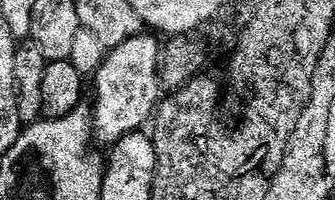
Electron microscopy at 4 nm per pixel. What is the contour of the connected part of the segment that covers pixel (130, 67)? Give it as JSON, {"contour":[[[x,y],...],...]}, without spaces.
{"contour":[[[139,34],[128,38],[128,42],[107,51],[103,64],[92,76],[95,96],[92,103],[94,130],[97,139],[103,140],[106,146],[117,144],[118,139],[127,136],[129,132],[145,129],[158,111],[164,89],[158,73],[162,48],[157,39],[159,37],[154,34]]]}

